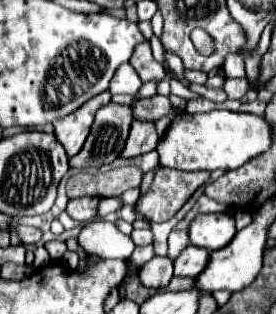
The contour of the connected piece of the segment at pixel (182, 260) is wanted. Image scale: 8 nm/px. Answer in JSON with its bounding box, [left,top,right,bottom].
[175,246,209,278]

